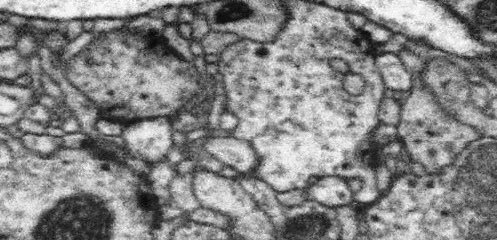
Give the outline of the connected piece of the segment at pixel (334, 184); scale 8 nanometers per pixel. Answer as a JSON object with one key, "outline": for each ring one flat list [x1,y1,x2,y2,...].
{"outline":[[341,176,325,177,310,184,310,187,307,188,307,199,336,209,353,203,354,193,345,178,341,178]]}

